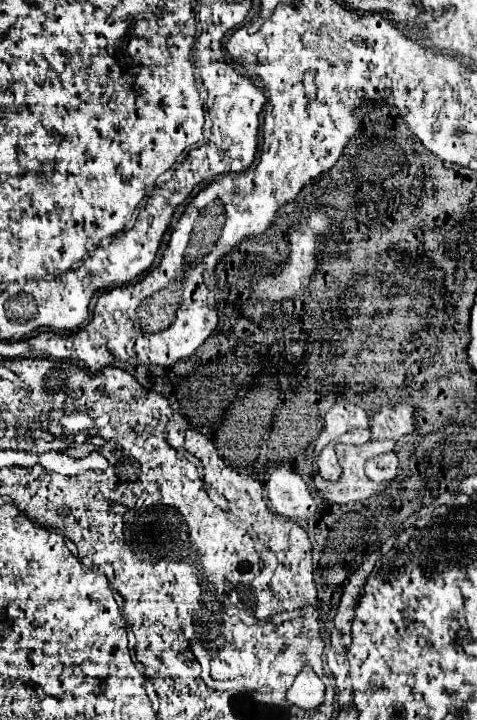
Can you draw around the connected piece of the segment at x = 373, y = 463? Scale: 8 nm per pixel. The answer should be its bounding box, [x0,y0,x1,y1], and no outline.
[365,453,397,483]

